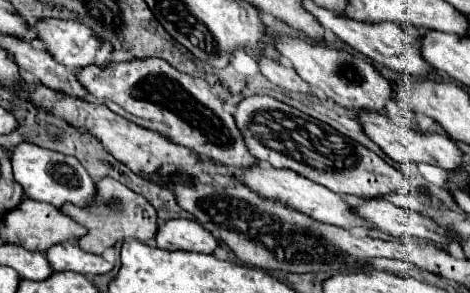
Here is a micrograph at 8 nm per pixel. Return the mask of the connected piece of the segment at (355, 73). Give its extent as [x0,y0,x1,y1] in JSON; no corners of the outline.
[275,37,395,111]

